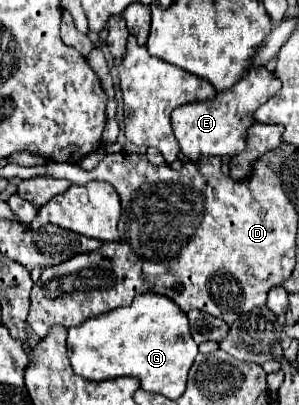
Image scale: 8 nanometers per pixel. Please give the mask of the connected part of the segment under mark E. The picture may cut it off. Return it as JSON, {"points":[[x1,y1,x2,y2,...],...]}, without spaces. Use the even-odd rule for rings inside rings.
{"points":[[253,67,231,89,227,89,227,93,219,93,213,101,181,105,179,109,175,109,175,113,171,115,171,123,185,157,197,165,203,155,239,155,245,149,245,137,249,125,253,123,255,109,261,107,267,99,271,99,279,89,279,79,275,79,269,69]]}

